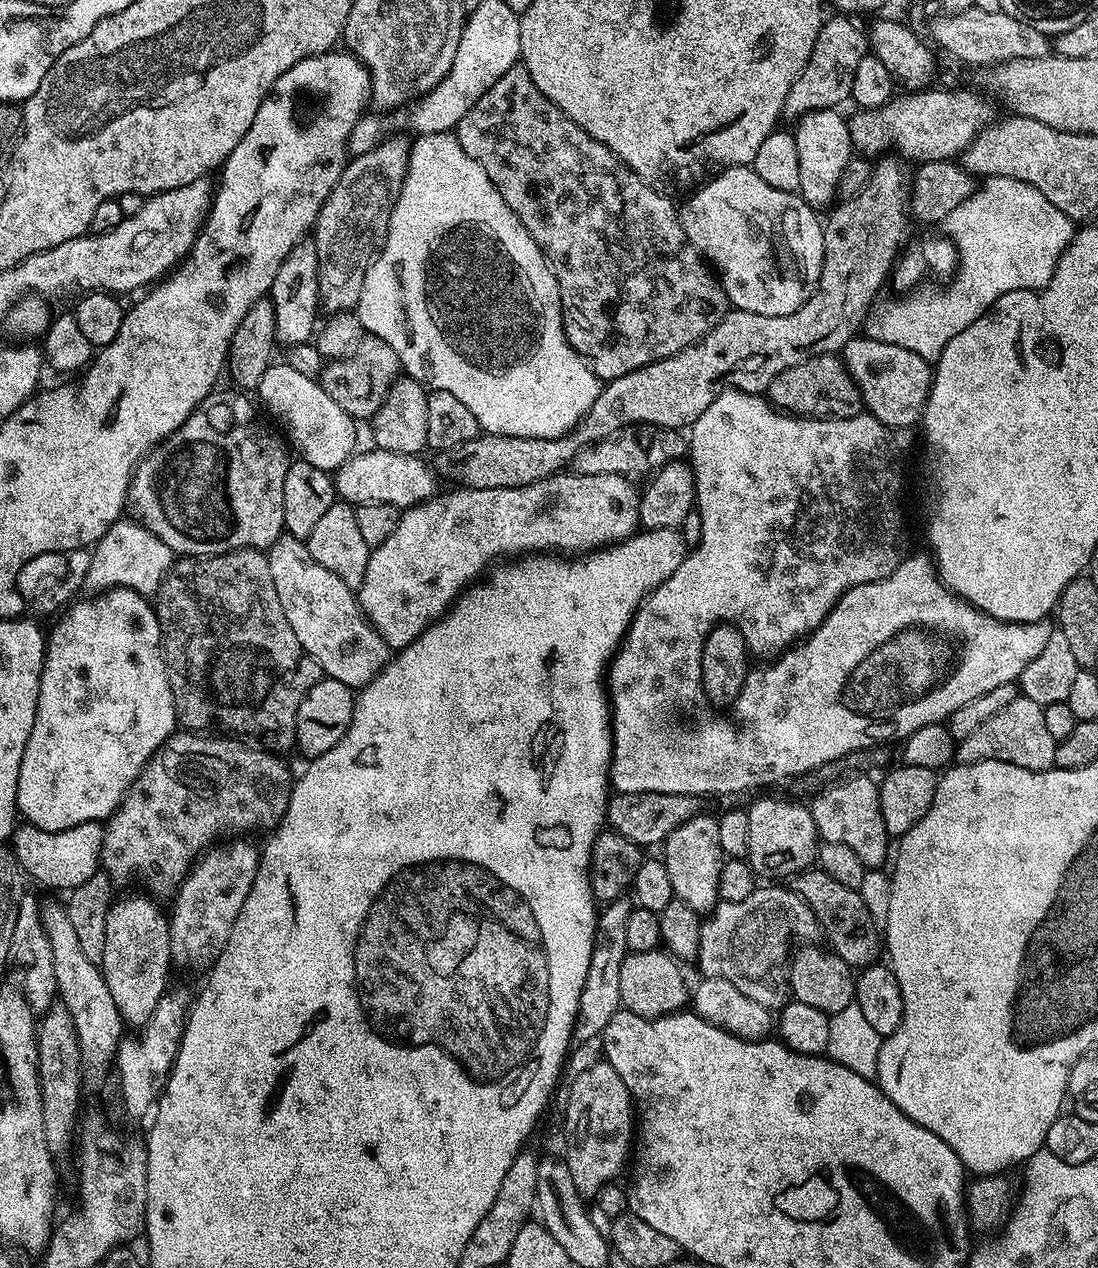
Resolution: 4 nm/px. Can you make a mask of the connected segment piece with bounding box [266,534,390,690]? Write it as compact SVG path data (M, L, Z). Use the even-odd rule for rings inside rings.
M281 534L267 549L266 555L270 574L274 577L274 590L278 590L278 602L282 602L282 614L286 614L286 622L290 622L294 634L298 634L298 642L302 642L305 652L320 663L321 673L327 679L342 682L353 690L365 688L388 664L390 649L360 609L357 593L346 586L338 574L330 574L326 566L314 562L307 543L294 536Z

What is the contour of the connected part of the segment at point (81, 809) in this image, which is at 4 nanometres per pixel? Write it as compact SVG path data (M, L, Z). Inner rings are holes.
M109 588L105 592L92 594L84 599L88 600L77 599L67 609L69 612L53 626L52 632L50 628L47 633L42 678L38 686L38 710L34 718L34 730L30 730L30 738L26 742L26 750L22 754L22 766L18 770L17 813L27 823L47 832L65 832L67 828L73 828L82 822L91 820L107 821L118 805L124 801L125 796L132 791L132 784L138 778L138 774L142 774L149 758L172 737L172 733L178 728L172 687L164 665L164 654L160 642L160 623L149 597L142 596L139 592L129 588Z

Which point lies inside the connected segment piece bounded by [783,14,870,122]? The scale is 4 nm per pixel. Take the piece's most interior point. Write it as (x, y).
(826, 80)

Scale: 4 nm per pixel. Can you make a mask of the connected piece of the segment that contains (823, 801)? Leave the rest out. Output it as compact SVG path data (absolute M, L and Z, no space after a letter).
M856 776L853 780L844 780L841 784L836 784L833 788L818 793L813 800L810 800L810 807L816 827L816 835L823 843L850 846L850 850L854 850L854 854L858 854L858 858L864 863L865 869L868 870L883 869L887 860L889 863L890 848L888 852L888 843L890 843L890 837L886 826L882 822L880 789L875 779L872 781L868 776Z

